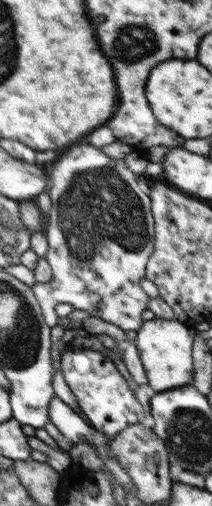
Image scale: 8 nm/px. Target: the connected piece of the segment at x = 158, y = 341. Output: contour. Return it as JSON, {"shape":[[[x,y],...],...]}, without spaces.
{"shape":[[[155,317],[144,320],[134,344],[138,348],[151,393],[173,390],[187,385],[193,385],[193,341],[195,328],[190,328],[178,320],[169,320]]]}

